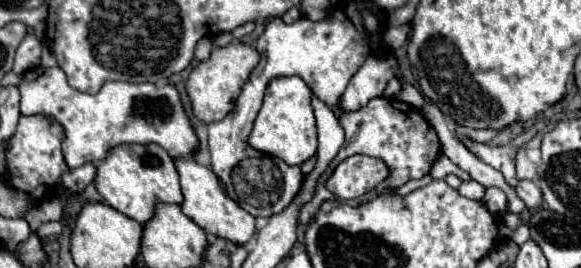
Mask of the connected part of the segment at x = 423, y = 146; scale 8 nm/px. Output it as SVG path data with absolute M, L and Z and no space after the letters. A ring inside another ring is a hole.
M384 96L374 98L364 108L360 108L356 112L342 114L340 116L340 126L346 132L344 148L340 148L340 152L336 154L336 160L332 160L332 164L328 166L328 172L324 172L324 176L320 176L312 200L308 204L304 204L304 208L298 216L300 222L310 222L312 216L316 214L316 210L320 208L320 204L326 200L326 196L332 196L332 192L328 192L324 182L332 174L332 170L352 154L374 156L374 158L382 160L384 164L388 164L390 176L388 176L388 180L384 180L380 184L380 192L388 186L398 188L398 186L406 184L408 180L422 178L424 174L430 172L434 160L440 156L440 140L438 140L434 128L430 128L426 118L414 106L410 106L406 102L400 102L396 98L384 98ZM394 124L396 124L396 128L394 128ZM374 144L386 144L386 146L374 146ZM388 144L392 144L392 146L388 146Z

